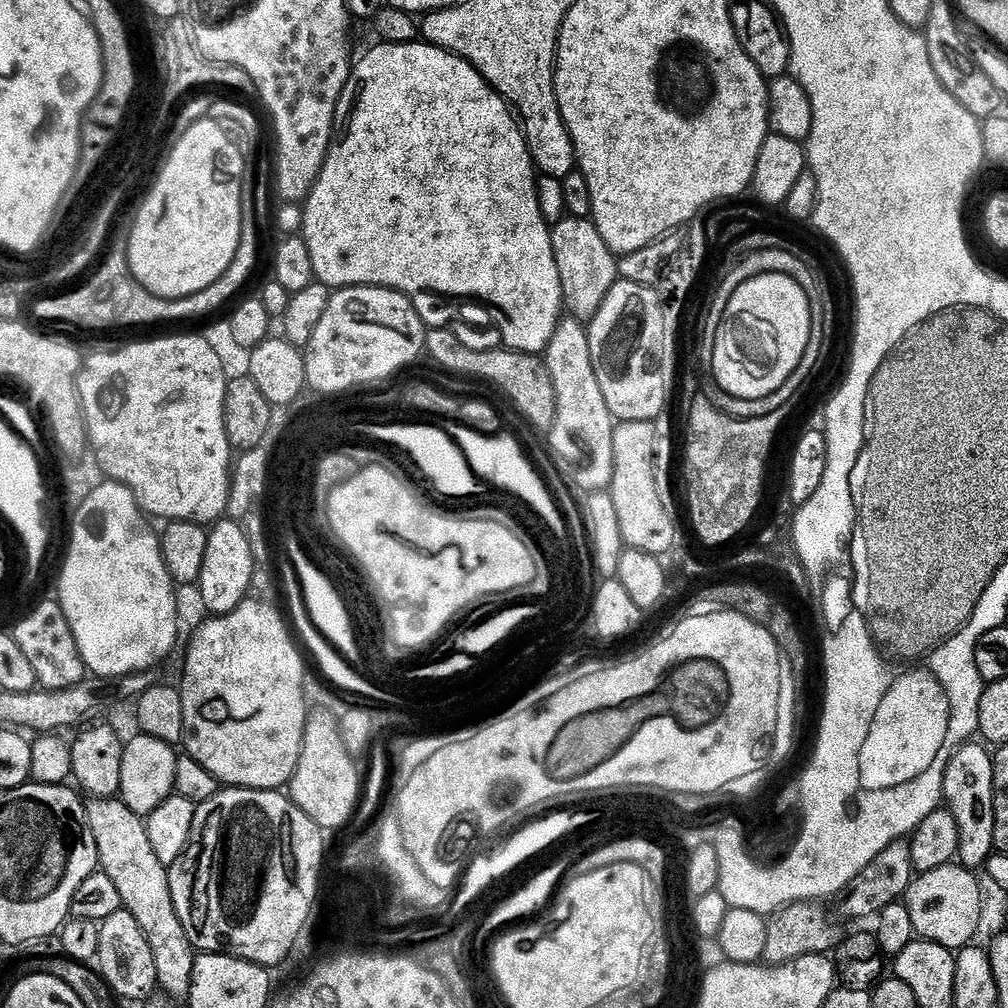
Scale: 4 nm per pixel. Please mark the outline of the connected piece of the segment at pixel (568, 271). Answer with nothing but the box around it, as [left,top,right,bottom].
[551,216,618,322]

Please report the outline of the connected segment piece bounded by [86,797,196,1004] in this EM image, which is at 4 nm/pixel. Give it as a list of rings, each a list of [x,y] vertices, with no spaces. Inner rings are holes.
[[[95,797],[87,803],[86,810],[88,825],[98,846],[99,867],[117,887],[123,909],[139,923],[150,943],[157,987],[171,1003],[187,1003],[196,952],[174,910],[168,868],[154,856],[143,817],[130,810],[123,800],[113,797]]]

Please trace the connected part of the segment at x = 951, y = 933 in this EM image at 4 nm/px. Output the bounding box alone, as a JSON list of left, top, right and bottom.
[904,865,971,951]

